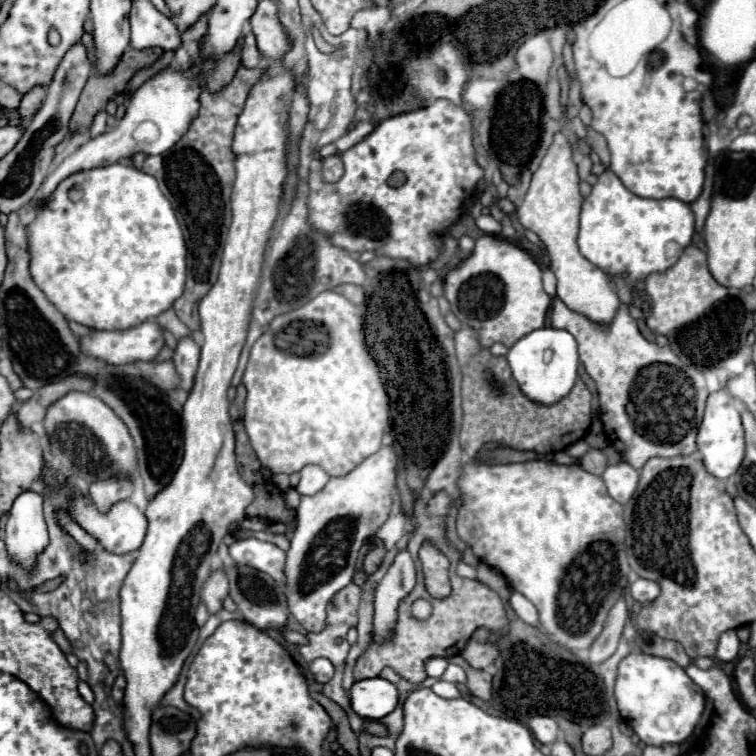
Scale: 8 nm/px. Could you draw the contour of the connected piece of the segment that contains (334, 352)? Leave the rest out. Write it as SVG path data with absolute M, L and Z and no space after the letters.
M324 291L318 297L314 297L312 301L308 301L306 305L274 317L270 327L266 329L266 333L254 343L250 359L248 359L248 365L246 365L246 371L244 371L244 377L242 377L242 385L248 391L244 427L246 427L246 433L248 433L250 445L256 451L260 463L264 467L270 467L274 475L276 473L292 475L292 473L300 471L302 467L306 467L306 465L320 465L328 475L340 477L340 475L350 473L358 463L362 463L366 457L370 457L372 453L376 453L380 449L380 433L384 435L384 425L390 423L390 407L388 407L386 389L384 389L382 379L378 375L378 365L376 365L374 357L370 355L370 351L368 351L368 347L364 343L364 331L362 331L364 311L366 309L362 305L350 303L344 295L340 295L336 291Z

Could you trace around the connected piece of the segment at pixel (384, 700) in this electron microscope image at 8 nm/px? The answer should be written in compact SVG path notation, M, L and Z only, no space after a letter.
M382 677L356 681L348 691L348 695L354 713L360 715L362 719L372 721L386 717L398 703L396 687Z

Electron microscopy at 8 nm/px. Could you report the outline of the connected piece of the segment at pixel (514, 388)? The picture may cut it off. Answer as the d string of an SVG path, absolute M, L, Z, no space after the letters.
M462 327L454 333L456 357L464 381L462 381L462 409L464 421L460 431L460 445L464 453L474 457L478 449L486 443L498 443L502 447L512 447L518 451L550 453L566 449L570 443L582 439L590 427L590 401L592 395L582 383L576 381L570 395L566 395L558 405L542 407L534 405L522 395L518 383L514 381L510 367L504 357L490 355L488 349L478 349L478 333L470 327Z

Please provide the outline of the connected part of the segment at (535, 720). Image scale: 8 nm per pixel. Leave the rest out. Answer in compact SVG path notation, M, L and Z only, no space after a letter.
M538 715L538 717L532 717L532 719L528 721L528 725L530 725L534 737L536 737L542 745L552 745L552 743L556 743L556 741L560 739L560 727L558 727L558 723L556 723L552 717L542 717L542 715Z

